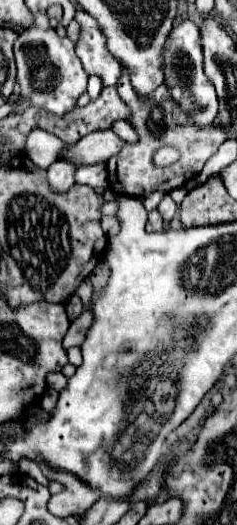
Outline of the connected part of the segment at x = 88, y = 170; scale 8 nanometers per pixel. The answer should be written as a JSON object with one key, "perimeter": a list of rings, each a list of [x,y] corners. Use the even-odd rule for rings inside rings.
{"perimeter":[[[94,163],[94,165],[80,165],[76,171],[76,183],[92,185],[96,191],[106,191],[110,187],[108,183],[108,171],[104,163]]]}

